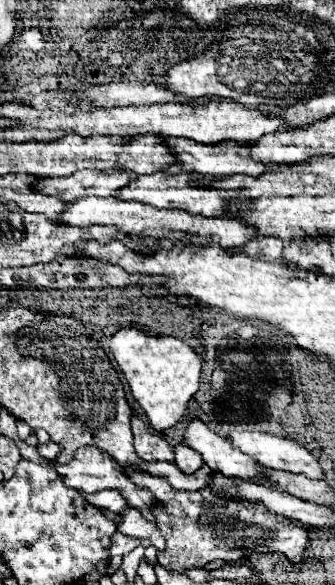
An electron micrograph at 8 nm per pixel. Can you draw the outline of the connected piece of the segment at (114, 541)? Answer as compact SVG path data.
M116 532L110 540L110 554L112 556L124 556L124 554L128 554L136 547L140 546L141 542L139 539L130 538L120 532Z

